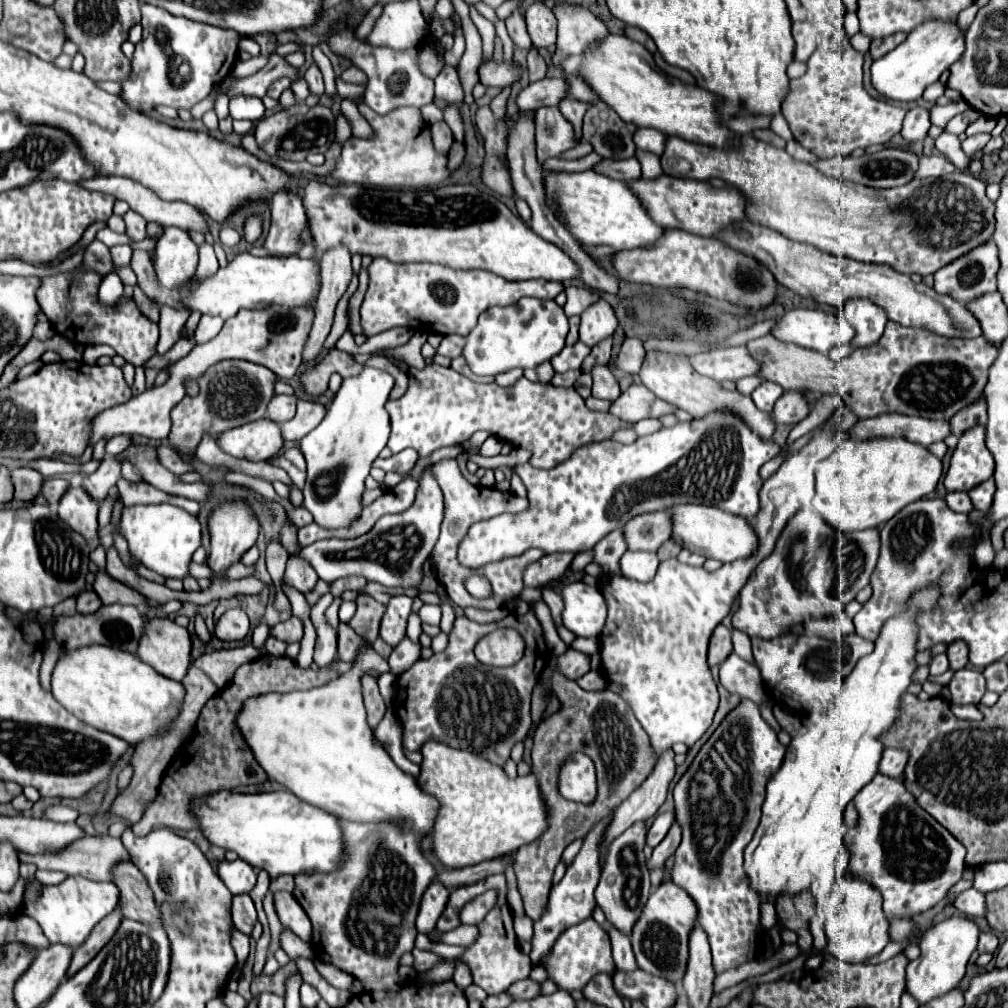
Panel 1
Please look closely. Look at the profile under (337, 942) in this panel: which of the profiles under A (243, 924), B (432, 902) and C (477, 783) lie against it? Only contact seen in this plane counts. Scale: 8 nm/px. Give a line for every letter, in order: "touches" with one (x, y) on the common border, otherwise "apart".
A: apart
B: touches (419, 904)
C: touches (422, 850)

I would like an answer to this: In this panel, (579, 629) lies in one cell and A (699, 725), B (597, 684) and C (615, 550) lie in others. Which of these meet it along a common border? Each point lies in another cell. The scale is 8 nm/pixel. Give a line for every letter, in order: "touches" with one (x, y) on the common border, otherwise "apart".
A: touches (606, 610)
B: apart
C: apart

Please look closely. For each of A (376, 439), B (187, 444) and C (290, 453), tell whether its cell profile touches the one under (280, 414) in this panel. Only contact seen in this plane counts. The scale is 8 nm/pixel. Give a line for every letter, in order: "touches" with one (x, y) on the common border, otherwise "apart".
A: apart
B: touches (267, 405)
C: apart

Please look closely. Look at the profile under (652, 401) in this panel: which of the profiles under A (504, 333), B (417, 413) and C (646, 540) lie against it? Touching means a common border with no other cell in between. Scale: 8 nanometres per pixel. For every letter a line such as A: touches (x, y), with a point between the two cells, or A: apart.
A: apart
B: touches (618, 418)
C: apart

